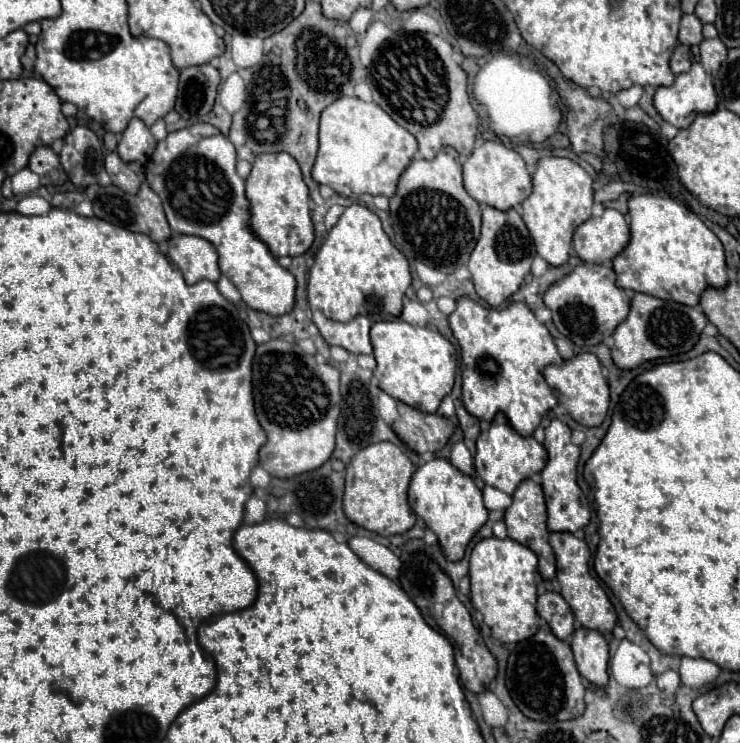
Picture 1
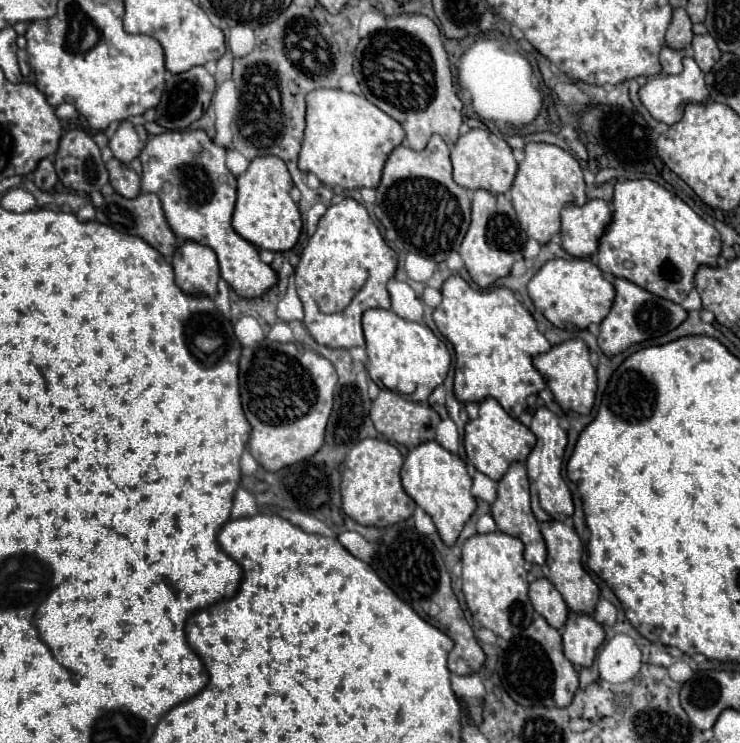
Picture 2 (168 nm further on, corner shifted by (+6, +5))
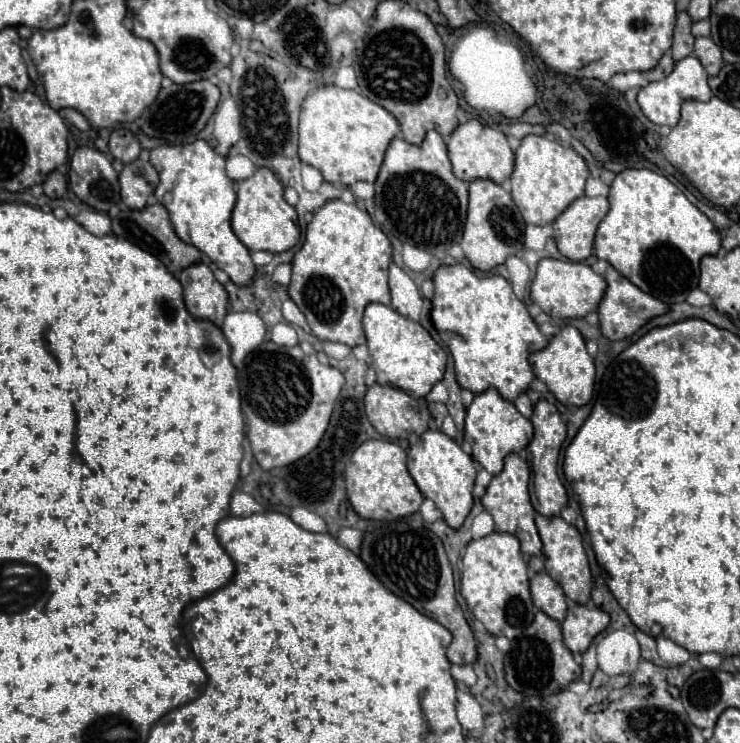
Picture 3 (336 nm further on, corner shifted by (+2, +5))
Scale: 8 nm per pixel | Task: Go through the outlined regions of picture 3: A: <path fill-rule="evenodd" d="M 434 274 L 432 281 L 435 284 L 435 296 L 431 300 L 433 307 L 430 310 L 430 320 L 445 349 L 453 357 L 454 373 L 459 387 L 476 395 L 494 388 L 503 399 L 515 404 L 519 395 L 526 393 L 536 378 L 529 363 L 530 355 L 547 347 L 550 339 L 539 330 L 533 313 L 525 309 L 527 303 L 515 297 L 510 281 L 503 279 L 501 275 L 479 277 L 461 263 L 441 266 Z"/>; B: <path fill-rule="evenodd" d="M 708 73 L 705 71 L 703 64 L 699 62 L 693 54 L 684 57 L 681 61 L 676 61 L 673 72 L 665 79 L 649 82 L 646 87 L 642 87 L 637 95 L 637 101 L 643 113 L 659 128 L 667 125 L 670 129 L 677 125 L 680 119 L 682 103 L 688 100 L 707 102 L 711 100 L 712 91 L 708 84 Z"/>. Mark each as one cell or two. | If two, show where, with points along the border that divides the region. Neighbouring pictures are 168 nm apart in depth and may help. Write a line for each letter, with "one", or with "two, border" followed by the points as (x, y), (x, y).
A: one
B: one

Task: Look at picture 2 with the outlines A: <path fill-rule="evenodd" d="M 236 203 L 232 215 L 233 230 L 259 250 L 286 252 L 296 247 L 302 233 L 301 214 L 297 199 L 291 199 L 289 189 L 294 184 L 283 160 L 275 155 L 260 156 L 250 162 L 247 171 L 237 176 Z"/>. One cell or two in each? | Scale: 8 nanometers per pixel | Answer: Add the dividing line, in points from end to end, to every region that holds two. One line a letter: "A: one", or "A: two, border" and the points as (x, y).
A: one

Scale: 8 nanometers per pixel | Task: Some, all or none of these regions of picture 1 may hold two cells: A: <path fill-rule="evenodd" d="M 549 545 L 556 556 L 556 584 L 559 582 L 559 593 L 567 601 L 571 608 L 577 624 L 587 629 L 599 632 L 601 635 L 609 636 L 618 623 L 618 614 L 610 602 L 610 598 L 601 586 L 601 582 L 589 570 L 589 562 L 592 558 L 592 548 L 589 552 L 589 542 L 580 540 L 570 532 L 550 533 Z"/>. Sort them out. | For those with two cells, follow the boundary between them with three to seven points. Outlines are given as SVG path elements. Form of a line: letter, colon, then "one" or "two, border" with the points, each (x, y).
A: one

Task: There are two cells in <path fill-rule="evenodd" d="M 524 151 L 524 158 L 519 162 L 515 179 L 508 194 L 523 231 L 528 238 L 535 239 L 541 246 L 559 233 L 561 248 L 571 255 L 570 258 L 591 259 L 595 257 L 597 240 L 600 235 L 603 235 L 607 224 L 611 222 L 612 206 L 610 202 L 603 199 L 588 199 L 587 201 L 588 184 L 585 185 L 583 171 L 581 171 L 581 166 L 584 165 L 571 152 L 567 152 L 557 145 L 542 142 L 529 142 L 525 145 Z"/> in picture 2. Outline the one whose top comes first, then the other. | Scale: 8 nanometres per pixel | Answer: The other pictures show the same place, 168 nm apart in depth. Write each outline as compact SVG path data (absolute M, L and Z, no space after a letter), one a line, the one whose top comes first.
M529 142L525 145L524 158L519 162L515 179L511 185L509 198L512 200L512 207L515 208L519 225L527 234L528 238L535 239L542 246L548 243L549 240L560 233L560 211L567 205L582 206L587 201L587 187L583 181L583 171L581 166L584 166L571 152L565 151L557 145Z
M588 199L582 206L567 205L560 211L561 248L576 259L595 257L597 240L603 235L604 228L611 222L612 206L603 199Z

